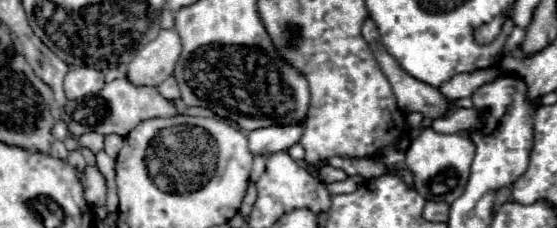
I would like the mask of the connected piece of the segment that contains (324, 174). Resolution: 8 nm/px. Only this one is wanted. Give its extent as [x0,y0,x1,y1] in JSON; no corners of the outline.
[320,166,348,184]

